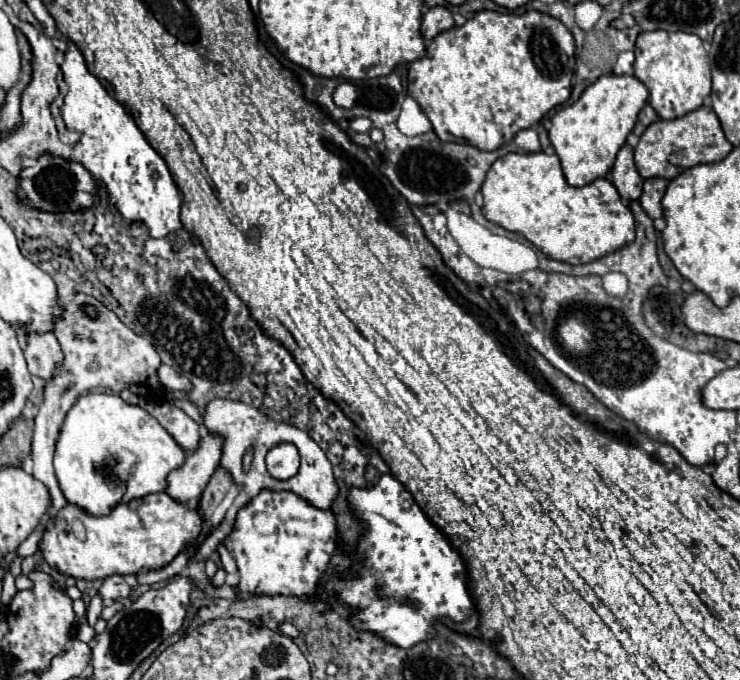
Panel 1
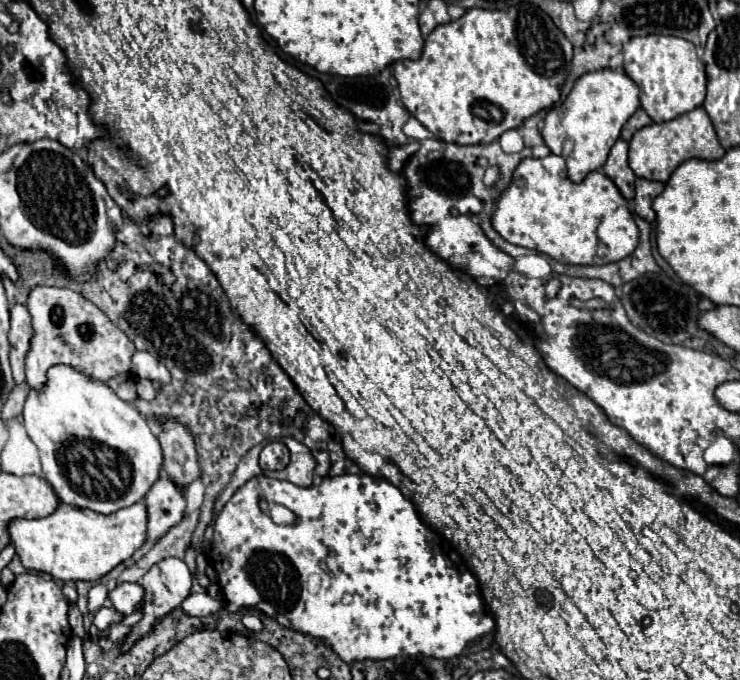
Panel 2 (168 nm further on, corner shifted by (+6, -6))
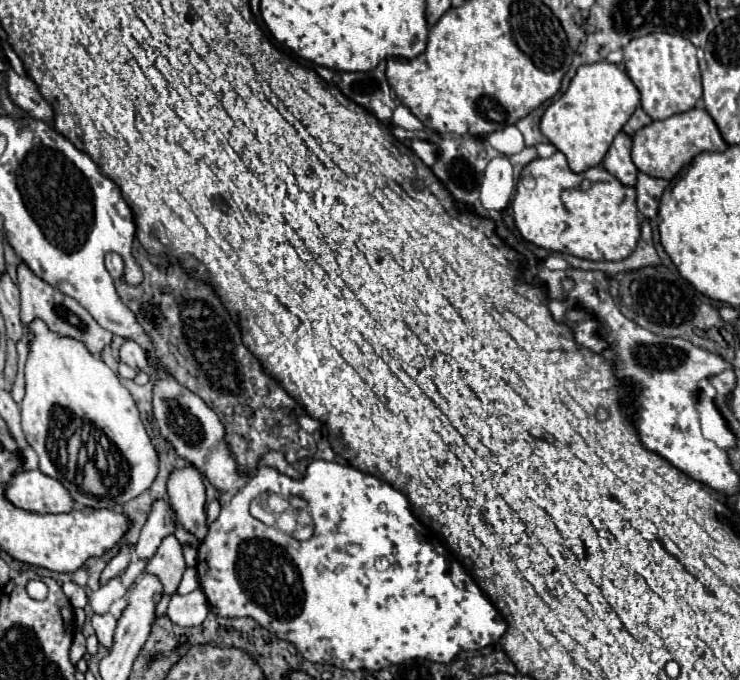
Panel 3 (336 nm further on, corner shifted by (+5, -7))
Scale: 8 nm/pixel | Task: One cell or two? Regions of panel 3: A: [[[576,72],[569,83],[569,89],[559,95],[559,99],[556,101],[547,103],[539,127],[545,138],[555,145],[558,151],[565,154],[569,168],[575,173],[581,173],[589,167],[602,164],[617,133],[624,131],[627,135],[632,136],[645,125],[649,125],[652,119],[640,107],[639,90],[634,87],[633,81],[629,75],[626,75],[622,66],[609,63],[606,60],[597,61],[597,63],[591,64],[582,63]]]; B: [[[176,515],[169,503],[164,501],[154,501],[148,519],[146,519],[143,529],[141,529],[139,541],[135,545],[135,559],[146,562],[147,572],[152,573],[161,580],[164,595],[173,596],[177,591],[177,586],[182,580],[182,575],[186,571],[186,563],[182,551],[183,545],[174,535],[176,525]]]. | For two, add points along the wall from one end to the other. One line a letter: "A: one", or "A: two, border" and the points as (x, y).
A: two, border (639, 106), (624, 123), (622, 130)
B: two, border (173, 534), (167, 534), (160, 541), (154, 554), (145, 561)

